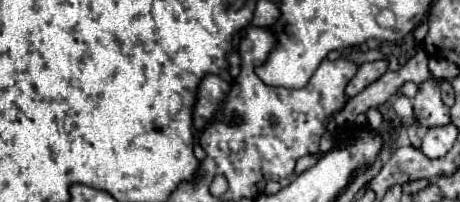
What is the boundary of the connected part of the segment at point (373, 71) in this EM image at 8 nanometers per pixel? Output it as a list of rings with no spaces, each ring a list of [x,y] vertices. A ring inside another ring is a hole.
[[[384,60],[362,64],[360,70],[356,72],[356,76],[354,76],[354,78],[348,82],[348,86],[346,86],[348,98],[352,98],[352,96],[356,96],[358,92],[362,92],[368,84],[372,84],[374,80],[378,80],[386,70],[388,70],[388,64],[386,64]]]

